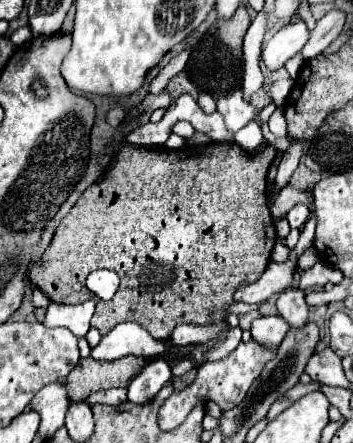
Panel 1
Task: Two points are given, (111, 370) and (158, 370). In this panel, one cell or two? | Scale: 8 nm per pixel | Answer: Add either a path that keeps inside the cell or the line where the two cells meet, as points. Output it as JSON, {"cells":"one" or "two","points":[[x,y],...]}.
{"cells":"two","points":[[127,388],[130,386],[132,379],[147,365],[148,359]]}

